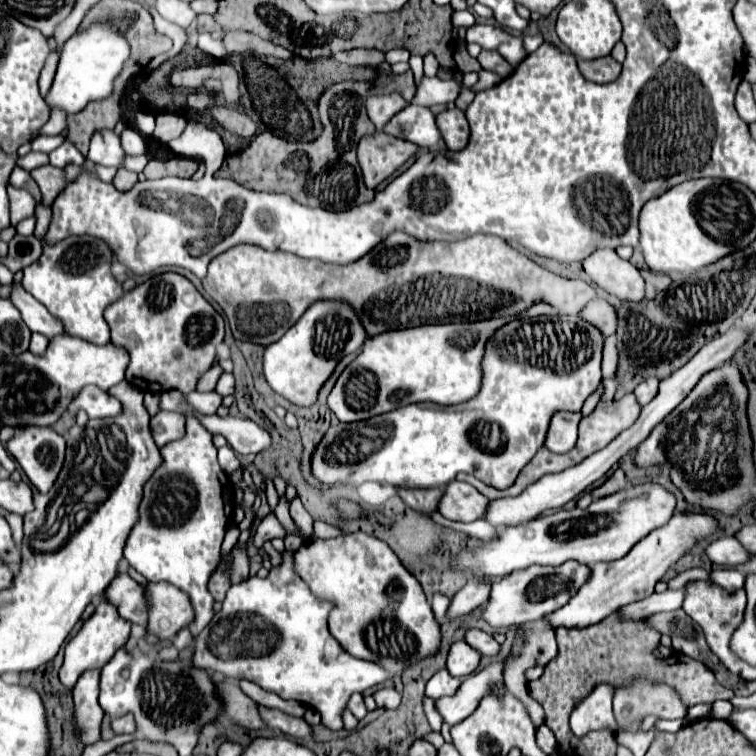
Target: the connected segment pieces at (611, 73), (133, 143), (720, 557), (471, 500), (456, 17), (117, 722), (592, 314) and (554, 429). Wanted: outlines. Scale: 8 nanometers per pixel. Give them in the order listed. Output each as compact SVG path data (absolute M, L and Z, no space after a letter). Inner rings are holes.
M611 55L593 59L593 61L577 61L577 67L585 79L595 83L609 83L621 73L621 65L613 61Z
M127 127L123 133L121 133L121 147L125 149L125 153L129 155L143 155L145 153L145 143L143 143L143 137L139 135L139 131Z
M727 535L715 539L711 545L707 545L705 555L713 563L723 565L723 567L737 567L749 559L749 553L741 547L741 543L735 537L727 537Z
M451 481L449 487L445 487L445 493L441 497L439 513L451 521L475 521L483 515L489 499L483 497L473 485Z
M453 11L453 15L451 15L451 21L453 21L453 25L465 25L465 27L471 27L471 25L475 25L475 17L471 15L471 11Z
M127 713L125 717L113 719L111 725L113 725L113 731L115 731L117 735L121 735L121 733L133 733L133 731L135 731L135 721L133 721L133 715L131 715L131 713Z
M605 299L589 301L589 305L585 305L585 309L581 309L579 315L585 317L585 321L597 325L597 329L601 329L601 335L605 337L615 335L615 327L617 327L615 307L609 305Z
M561 411L551 417L545 447L553 453L567 453L573 449L577 441L577 425L581 421L581 413Z

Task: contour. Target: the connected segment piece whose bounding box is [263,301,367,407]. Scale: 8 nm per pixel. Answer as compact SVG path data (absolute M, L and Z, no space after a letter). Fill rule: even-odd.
M315 301L277 343L265 349L263 373L267 383L291 403L309 407L315 403L321 385L327 381L329 373L333 373L339 357L361 347L365 337L367 333L347 301Z

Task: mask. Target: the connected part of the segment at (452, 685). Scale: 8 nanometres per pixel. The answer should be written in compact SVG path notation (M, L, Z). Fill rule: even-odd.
M441 669L441 671L437 671L437 673L429 679L429 685L427 685L425 695L427 695L427 697L433 697L433 699L441 699L441 697L445 697L445 695L453 695L459 685L461 685L461 679L459 679L459 677L449 675L447 669Z

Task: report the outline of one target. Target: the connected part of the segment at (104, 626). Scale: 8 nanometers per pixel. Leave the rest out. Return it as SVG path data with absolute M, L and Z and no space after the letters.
M105 599L99 603L99 607L95 609L95 613L83 623L83 627L77 631L77 635L65 645L65 659L63 659L63 665L59 669L59 681L73 689L77 679L85 673L85 671L91 671L91 669L101 669L101 665L105 665L119 647L123 647L129 639L129 627L131 623L121 619L117 609L107 603Z

